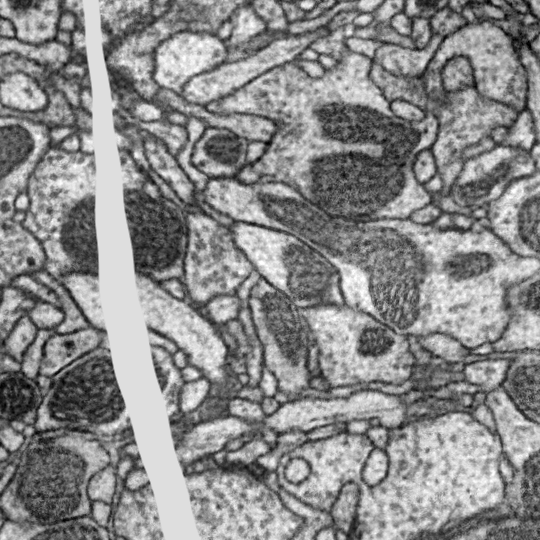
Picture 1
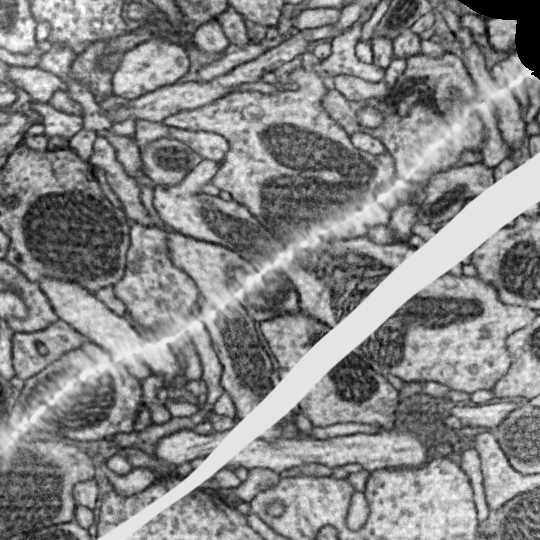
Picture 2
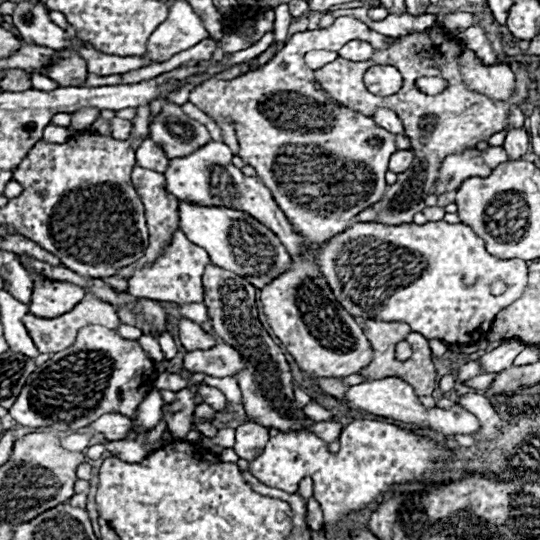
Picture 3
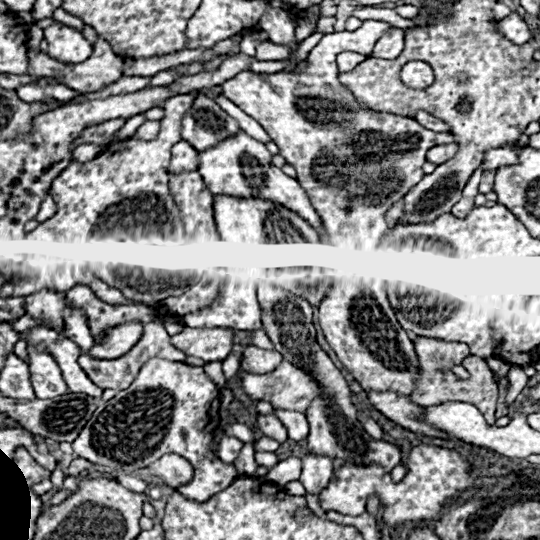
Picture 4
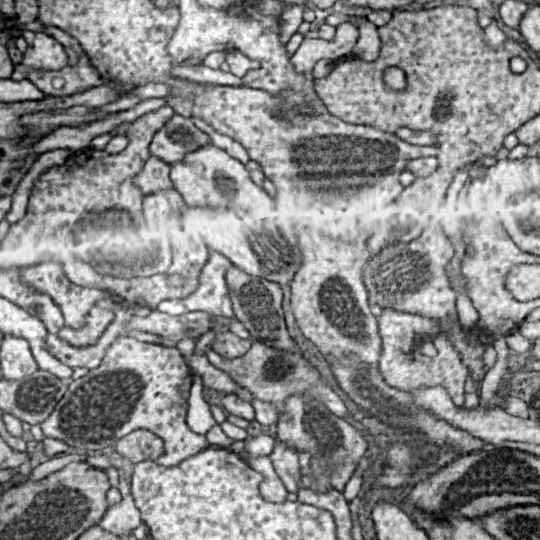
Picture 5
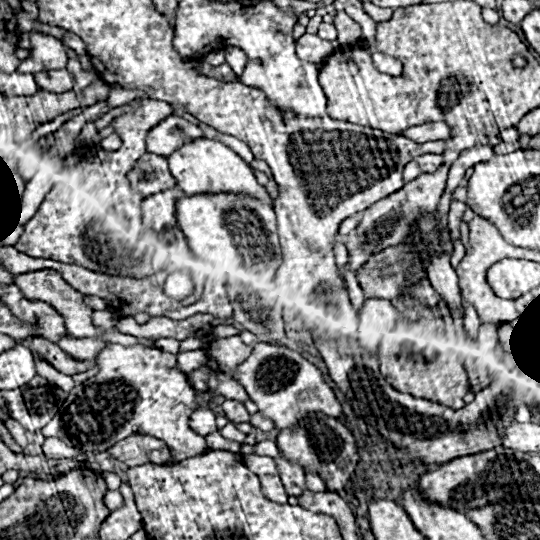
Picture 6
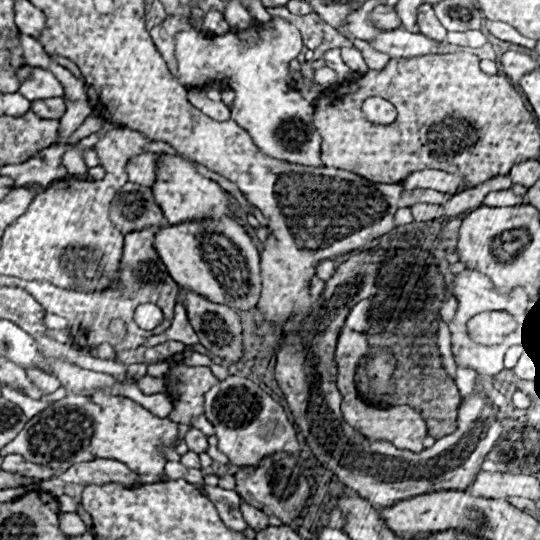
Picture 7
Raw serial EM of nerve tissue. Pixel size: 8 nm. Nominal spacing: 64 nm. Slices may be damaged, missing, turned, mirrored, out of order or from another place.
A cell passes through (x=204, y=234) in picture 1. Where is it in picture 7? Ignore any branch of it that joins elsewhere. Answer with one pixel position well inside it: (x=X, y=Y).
(x=180, y=330)

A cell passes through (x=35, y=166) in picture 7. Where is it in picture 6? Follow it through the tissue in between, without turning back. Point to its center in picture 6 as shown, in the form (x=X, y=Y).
(x=65, y=142)

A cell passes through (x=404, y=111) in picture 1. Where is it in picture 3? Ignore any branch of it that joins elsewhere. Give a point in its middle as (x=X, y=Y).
(x=385, y=118)

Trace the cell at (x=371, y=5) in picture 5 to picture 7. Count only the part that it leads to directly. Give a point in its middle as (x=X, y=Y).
(x=397, y=43)

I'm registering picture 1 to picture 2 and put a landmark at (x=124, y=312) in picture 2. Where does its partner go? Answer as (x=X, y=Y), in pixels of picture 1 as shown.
(x=185, y=298)

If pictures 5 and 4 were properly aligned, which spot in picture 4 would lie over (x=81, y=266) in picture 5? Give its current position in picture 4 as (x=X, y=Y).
(x=110, y=288)

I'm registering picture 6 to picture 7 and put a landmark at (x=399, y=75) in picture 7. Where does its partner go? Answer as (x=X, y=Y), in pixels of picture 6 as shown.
(x=404, y=28)

